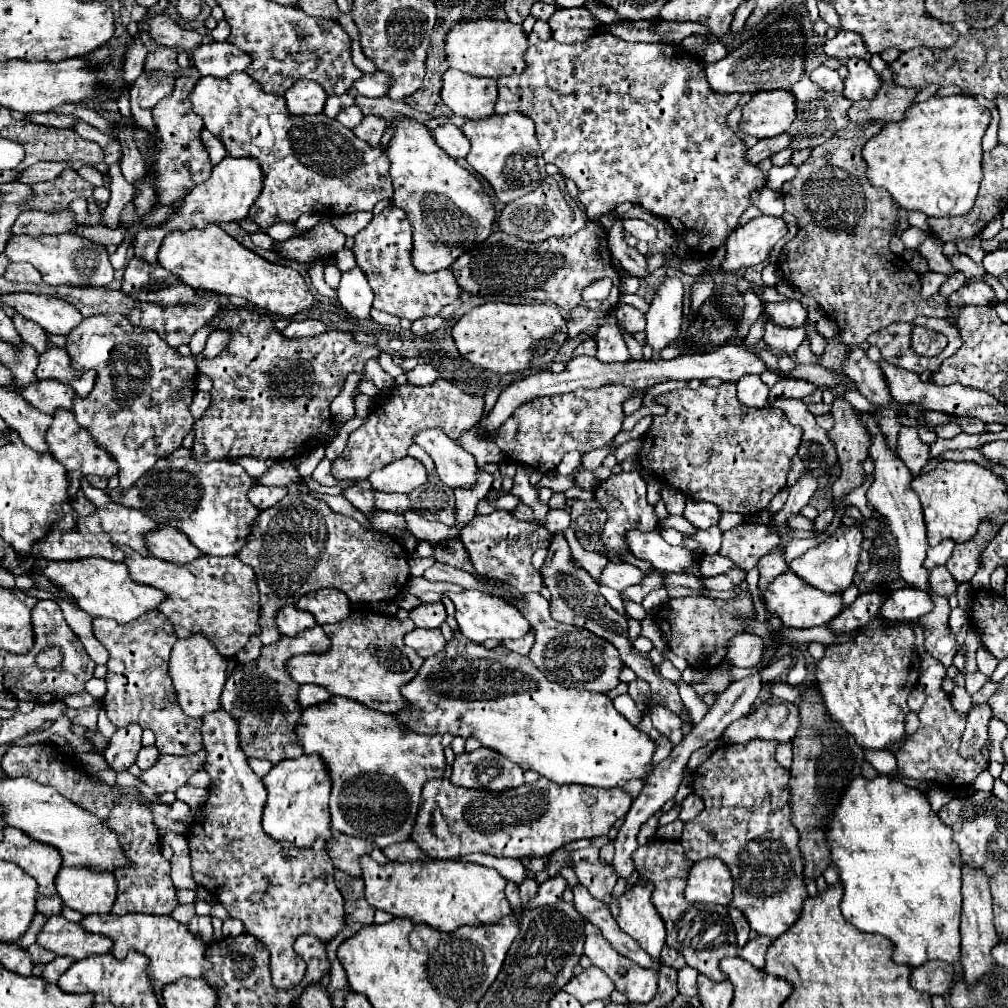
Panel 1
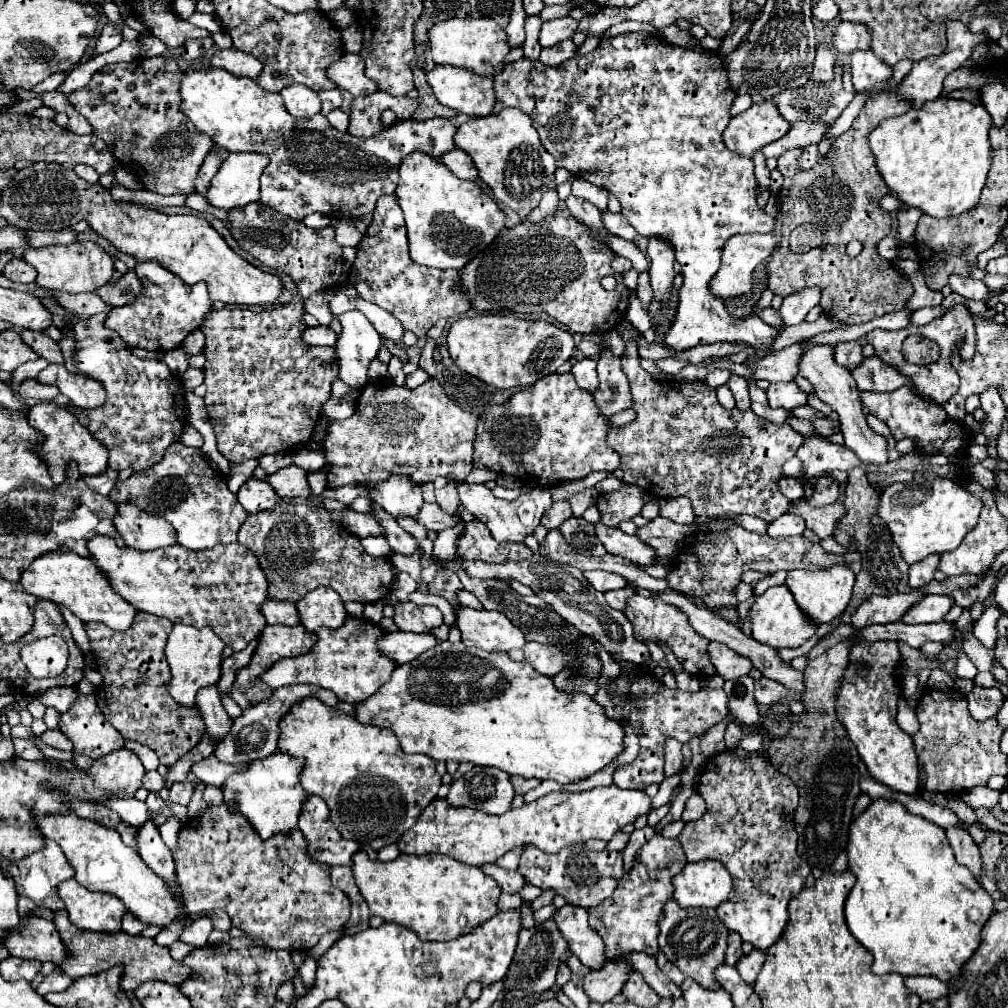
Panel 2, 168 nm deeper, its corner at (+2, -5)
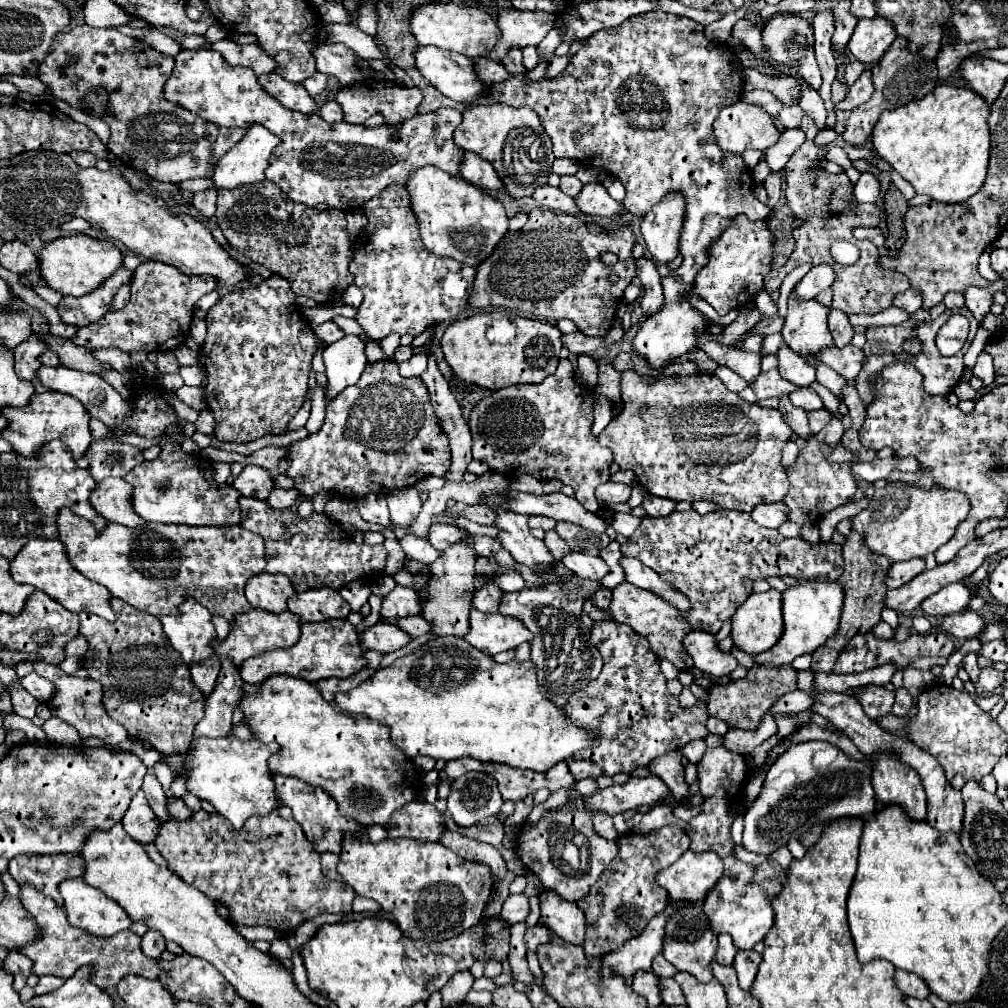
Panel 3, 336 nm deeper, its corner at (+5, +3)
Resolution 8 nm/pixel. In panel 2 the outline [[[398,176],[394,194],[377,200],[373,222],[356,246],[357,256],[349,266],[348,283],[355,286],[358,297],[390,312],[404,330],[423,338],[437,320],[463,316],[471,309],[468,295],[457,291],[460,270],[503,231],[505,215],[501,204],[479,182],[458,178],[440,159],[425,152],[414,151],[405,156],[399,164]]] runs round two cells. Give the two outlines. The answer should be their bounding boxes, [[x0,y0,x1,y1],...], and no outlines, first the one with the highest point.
[[394,151,503,271],[348,194,471,338]]

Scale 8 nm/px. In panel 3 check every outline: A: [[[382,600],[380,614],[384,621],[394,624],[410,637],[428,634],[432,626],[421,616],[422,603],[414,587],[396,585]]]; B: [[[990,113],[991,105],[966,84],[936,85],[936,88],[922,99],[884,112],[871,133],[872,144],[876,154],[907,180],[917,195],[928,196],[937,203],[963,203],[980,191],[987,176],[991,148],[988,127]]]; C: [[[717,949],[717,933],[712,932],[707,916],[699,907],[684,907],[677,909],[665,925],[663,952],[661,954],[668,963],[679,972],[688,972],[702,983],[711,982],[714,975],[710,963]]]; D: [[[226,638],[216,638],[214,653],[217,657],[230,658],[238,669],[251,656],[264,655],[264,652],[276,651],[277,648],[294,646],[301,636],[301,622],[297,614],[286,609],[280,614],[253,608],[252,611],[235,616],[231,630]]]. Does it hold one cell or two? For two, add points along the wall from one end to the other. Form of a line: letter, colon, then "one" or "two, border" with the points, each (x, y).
A: two, border (420, 613), (401, 618), (386, 618), (384, 620)
B: one
C: one
D: one

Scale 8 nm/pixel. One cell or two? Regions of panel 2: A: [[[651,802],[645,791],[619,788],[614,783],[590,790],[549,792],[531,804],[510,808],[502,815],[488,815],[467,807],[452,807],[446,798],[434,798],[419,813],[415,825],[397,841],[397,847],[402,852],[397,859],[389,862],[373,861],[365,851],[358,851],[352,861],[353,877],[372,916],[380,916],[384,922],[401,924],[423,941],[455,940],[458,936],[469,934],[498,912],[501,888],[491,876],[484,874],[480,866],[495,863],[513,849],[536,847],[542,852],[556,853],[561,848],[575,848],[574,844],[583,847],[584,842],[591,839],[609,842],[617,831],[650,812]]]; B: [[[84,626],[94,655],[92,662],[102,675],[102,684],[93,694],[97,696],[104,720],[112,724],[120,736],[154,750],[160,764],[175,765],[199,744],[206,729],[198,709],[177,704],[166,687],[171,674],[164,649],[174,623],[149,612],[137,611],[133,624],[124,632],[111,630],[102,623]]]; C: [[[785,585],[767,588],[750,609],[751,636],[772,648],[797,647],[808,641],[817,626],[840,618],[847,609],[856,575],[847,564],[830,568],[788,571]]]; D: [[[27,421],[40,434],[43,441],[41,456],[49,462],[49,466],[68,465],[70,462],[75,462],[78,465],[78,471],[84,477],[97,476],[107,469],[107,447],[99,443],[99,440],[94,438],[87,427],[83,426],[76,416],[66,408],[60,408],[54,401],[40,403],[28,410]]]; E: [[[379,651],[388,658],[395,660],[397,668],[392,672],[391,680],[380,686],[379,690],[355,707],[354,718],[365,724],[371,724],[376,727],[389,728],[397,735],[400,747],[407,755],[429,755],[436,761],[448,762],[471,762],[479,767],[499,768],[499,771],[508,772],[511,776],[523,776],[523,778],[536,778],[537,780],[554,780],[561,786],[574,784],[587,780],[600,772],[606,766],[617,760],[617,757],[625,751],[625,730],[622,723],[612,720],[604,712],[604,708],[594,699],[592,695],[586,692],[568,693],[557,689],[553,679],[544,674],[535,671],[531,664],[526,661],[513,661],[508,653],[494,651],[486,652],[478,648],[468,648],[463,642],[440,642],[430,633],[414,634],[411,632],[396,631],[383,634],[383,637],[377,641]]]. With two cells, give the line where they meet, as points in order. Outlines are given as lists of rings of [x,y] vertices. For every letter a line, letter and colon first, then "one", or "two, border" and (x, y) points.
A: two, border (402, 853), (412, 855), (444, 854), (464, 863), (479, 866)
B: one
C: two, border (786, 585), (799, 608), (817, 625)
D: one
E: two, border (440, 643), (426, 649), (417, 658), (397, 665)

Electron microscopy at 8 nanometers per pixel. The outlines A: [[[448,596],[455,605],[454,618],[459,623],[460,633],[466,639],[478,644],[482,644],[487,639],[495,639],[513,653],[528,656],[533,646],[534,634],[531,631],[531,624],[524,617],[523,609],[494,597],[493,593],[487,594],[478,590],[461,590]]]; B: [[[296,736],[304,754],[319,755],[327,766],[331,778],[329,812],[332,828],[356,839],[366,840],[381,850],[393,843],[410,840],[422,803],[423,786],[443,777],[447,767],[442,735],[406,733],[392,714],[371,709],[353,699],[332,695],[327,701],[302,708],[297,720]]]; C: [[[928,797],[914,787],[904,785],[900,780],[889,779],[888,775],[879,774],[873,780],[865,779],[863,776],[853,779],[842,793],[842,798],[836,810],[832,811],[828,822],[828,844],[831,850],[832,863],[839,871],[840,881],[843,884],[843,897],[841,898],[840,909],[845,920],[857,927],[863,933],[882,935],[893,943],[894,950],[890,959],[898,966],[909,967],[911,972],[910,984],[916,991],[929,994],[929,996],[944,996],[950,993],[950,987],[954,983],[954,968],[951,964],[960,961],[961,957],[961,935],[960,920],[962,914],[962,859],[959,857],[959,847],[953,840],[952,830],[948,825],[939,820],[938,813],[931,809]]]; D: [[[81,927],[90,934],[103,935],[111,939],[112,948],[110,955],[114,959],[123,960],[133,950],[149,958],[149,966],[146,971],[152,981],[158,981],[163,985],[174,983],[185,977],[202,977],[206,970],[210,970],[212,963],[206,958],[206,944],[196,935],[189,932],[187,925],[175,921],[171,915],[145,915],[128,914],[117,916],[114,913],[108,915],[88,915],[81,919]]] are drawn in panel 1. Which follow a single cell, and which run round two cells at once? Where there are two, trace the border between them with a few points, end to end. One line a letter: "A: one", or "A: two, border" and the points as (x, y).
A: two, border (531, 631), (523, 637), (505, 639), (501, 643)
B: one
C: two, border (950, 964), (943, 961), (928, 961), (912, 970)
D: one

